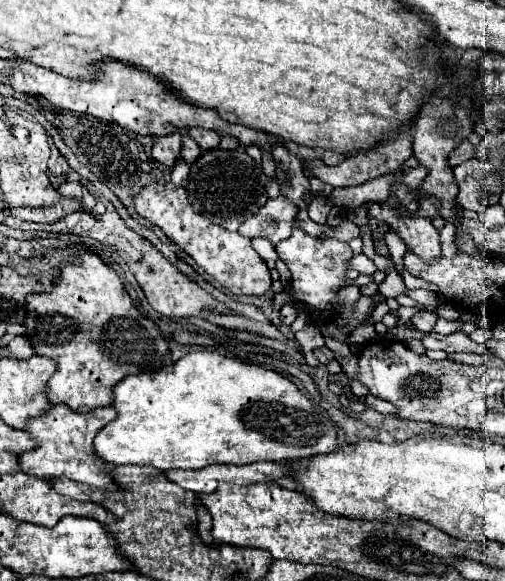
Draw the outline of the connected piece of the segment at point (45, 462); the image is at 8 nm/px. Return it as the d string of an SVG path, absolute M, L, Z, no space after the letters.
M54 404L46 416L32 418L26 426L26 432L38 442L38 448L24 452L20 456L20 466L26 474L38 476L38 478L66 478L74 482L84 482L100 490L114 490L118 484L110 480L110 468L116 468L114 464L106 464L104 460L98 460L94 456L94 436L100 432L110 420L116 418L114 408L96 408L92 412L80 414L70 410L66 404Z

